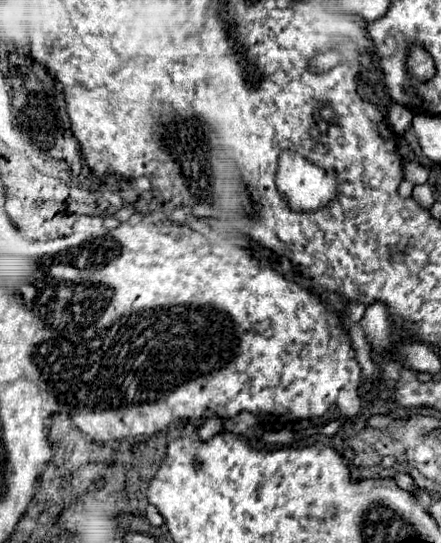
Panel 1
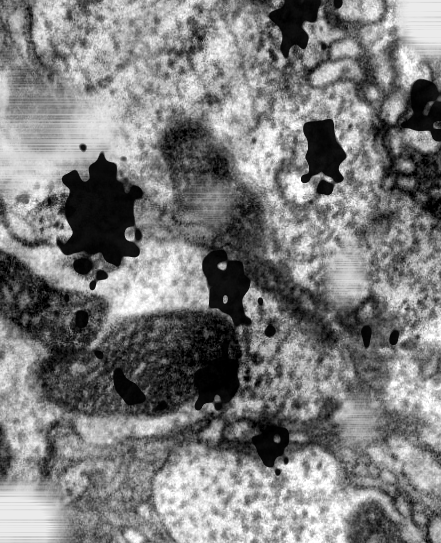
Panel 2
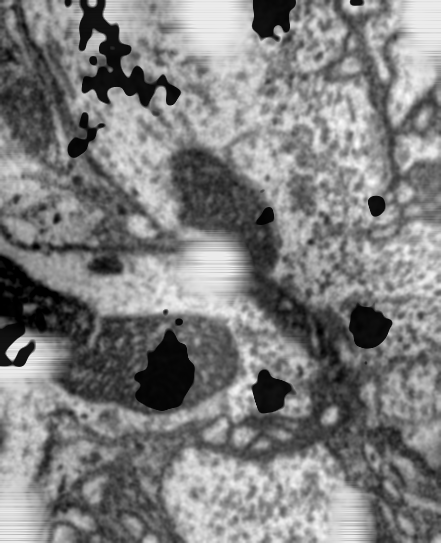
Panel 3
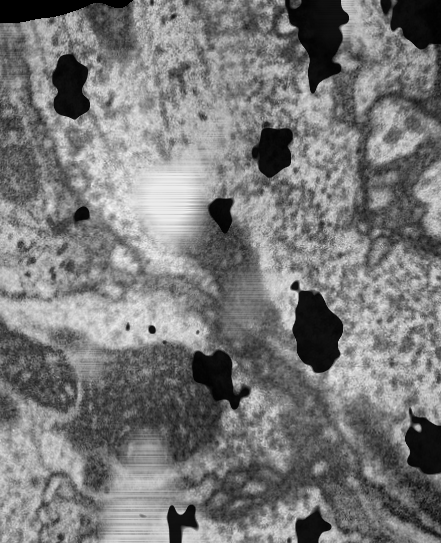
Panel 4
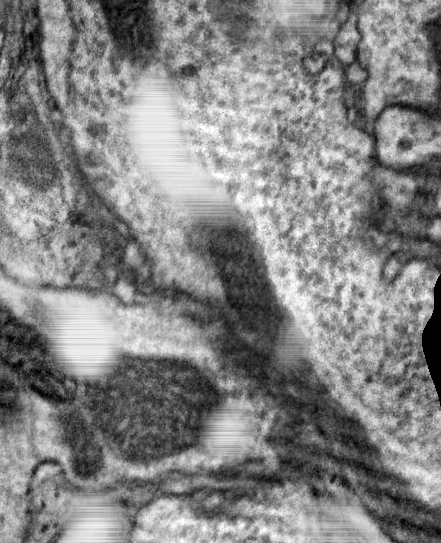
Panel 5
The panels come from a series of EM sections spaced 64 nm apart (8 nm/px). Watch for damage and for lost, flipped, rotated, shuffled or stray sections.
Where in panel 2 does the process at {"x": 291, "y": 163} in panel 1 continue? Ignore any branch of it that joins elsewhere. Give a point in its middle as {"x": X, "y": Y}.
{"x": 298, "y": 188}

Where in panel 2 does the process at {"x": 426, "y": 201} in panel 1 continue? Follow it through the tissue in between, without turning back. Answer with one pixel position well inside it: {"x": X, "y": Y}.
{"x": 407, "y": 183}

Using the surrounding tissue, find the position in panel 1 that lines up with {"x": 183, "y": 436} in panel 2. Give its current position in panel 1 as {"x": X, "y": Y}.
{"x": 183, "y": 431}

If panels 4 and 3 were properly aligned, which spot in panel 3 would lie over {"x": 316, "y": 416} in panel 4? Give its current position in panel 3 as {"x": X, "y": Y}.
{"x": 323, "y": 368}

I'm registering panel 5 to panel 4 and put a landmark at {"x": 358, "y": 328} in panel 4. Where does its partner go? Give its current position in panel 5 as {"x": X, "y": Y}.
{"x": 358, "y": 355}

